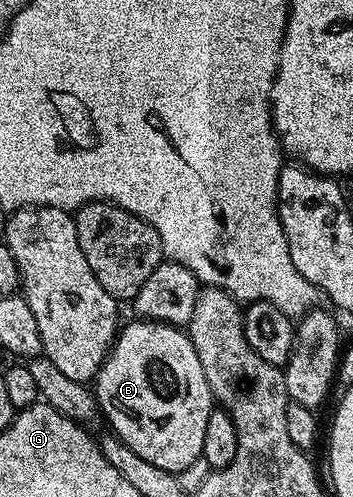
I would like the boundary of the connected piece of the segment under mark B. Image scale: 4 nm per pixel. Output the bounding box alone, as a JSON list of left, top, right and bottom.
[92,318,216,474]

